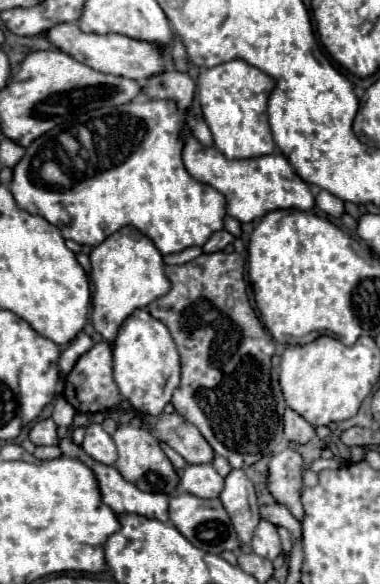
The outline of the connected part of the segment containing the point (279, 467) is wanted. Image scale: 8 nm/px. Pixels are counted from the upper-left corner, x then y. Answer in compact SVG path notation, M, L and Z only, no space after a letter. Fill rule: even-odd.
M285 448L279 454L273 454L269 462L269 492L275 496L279 504L285 504L297 520L303 520L301 464L303 458L293 448Z

